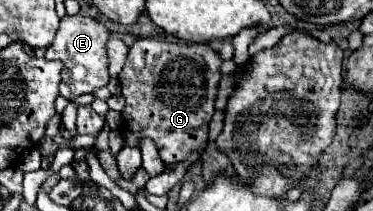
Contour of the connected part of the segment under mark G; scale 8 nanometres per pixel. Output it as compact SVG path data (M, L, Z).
M136 38L136 42L128 50L124 68L118 74L122 96L126 100L126 106L122 110L124 126L128 130L124 134L124 144L134 146L138 136L150 136L164 164L186 162L192 156L200 158L208 142L208 124L214 114L222 62L224 60L220 58L220 54L214 52L208 44L170 44L156 38Z

